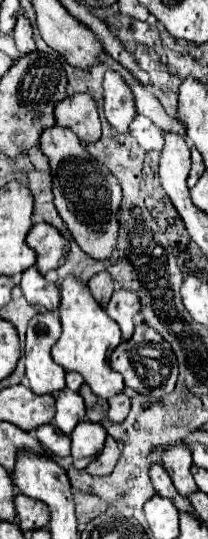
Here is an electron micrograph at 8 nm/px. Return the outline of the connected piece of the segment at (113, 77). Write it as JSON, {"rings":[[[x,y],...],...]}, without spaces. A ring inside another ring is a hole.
{"rings":[[[107,70],[105,76],[103,76],[103,96],[105,96],[103,102],[105,102],[107,122],[117,132],[127,132],[129,122],[133,120],[137,110],[135,110],[131,90],[123,82],[123,78],[113,70]]]}

